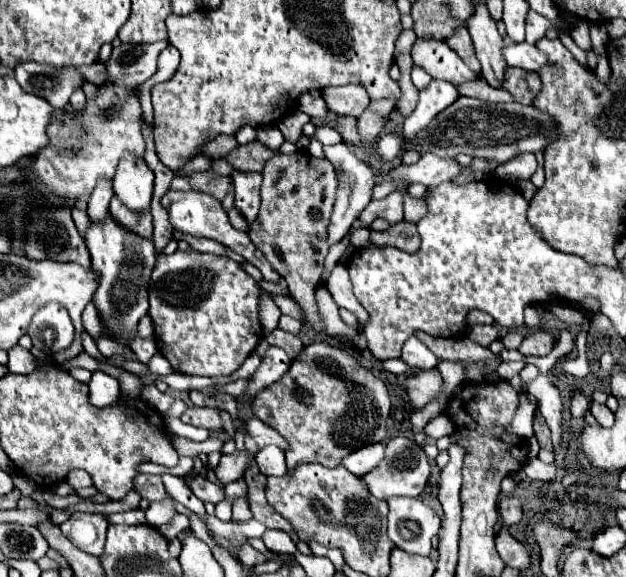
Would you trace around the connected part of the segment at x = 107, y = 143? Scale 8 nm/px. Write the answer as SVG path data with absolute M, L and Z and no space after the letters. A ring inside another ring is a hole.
M169 40L159 41L159 43L141 43L141 45L119 45L113 49L111 59L105 63L111 79L115 81L109 87L99 87L99 95L95 99L87 101L87 107L83 109L83 113L73 113L73 111L65 111L65 123L63 125L49 125L49 145L45 149L41 149L35 155L35 163L31 173L35 177L39 177L49 189L51 193L55 193L57 197L65 197L65 199L77 199L81 195L91 195L97 179L107 177L111 179L115 175L117 163L123 157L125 151L143 157L145 153L145 141L141 135L141 103L137 101L135 95L135 87L145 83L155 71L157 71L157 57L159 53L169 45Z

